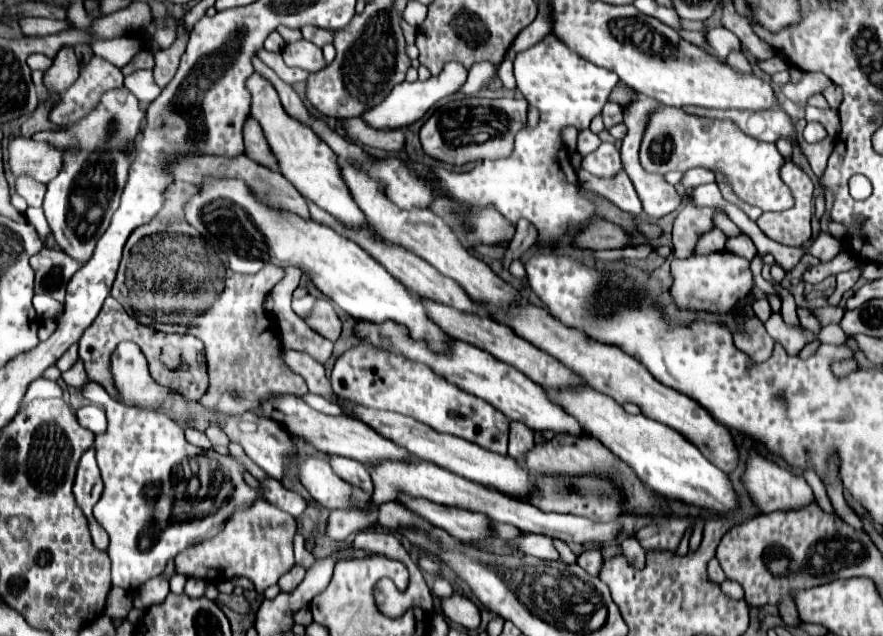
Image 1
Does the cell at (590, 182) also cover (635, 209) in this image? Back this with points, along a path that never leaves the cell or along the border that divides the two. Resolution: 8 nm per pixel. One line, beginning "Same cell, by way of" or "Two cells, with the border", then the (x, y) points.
Same cell, by way of (613, 194)

